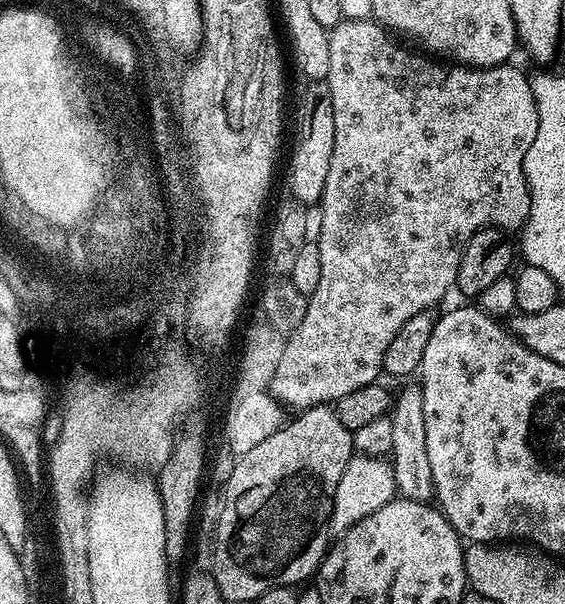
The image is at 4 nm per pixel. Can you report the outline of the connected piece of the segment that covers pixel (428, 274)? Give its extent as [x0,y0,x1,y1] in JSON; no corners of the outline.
[268,18,539,412]

